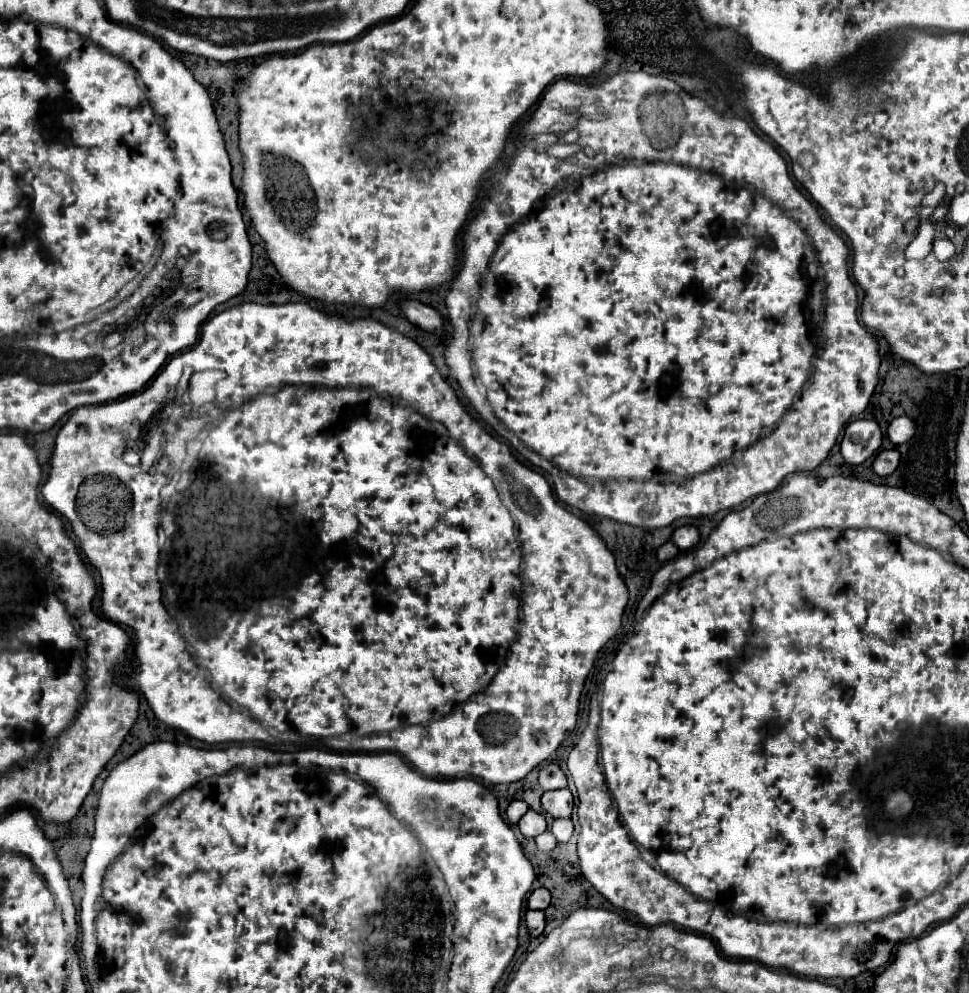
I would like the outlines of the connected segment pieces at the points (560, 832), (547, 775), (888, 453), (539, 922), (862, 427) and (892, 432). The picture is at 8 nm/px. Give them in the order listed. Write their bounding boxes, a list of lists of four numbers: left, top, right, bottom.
[[551,818,573,842],[539,762,567,790],[873,450,899,476],[525,910,545,938],[841,420,881,464],[887,416,915,444]]

